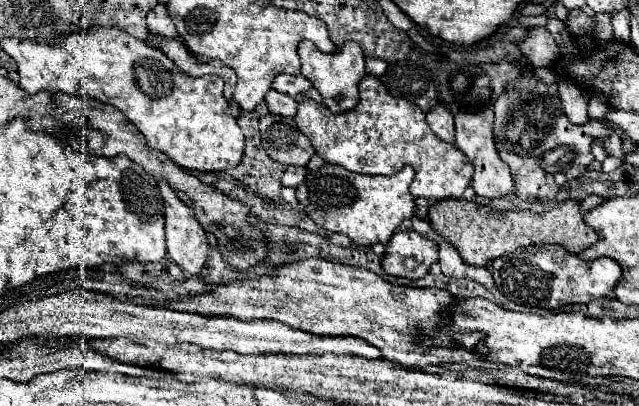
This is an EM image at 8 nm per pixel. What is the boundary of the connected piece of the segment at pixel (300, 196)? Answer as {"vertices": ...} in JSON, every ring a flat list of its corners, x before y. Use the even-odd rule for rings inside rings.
{"vertices":[[323,164,319,170,309,172,303,184,297,186,297,200,317,226,345,234,357,246,371,246,375,242,387,244,393,230,415,212,415,200,409,192,411,182,411,166,405,166,393,176,367,176,349,172,343,166]]}

